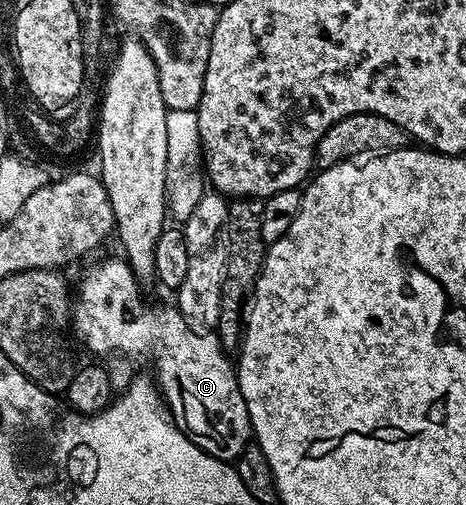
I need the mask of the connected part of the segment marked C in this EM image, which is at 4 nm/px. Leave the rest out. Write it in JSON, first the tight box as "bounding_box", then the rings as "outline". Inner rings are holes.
{"bounding_box":[71,258,251,461],"outline":[[[124,258],[109,259],[106,263],[91,268],[86,273],[81,288],[78,291],[76,288],[75,298],[71,303],[71,327],[76,338],[81,338],[89,351],[117,351],[113,353],[120,353],[125,357],[153,355],[153,363],[157,366],[156,386],[178,427],[184,430],[185,436],[196,447],[215,457],[226,461],[237,460],[245,448],[250,446],[251,428],[247,405],[237,384],[234,360],[212,330],[201,330],[192,326],[181,316],[176,306],[152,307],[147,300],[141,299],[141,287],[142,284]]]}

